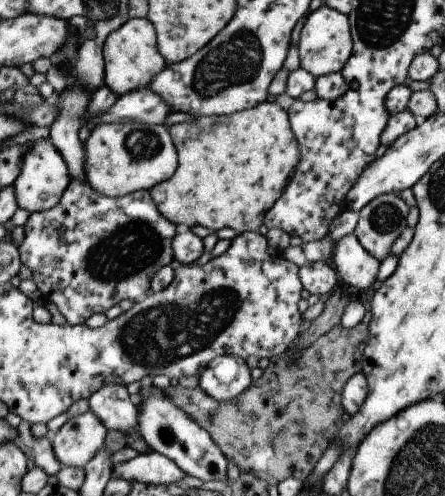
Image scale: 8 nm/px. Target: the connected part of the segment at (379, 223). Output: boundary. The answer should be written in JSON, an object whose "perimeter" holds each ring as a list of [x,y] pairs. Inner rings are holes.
{"perimeter":[[[382,194],[370,200],[359,212],[354,228],[358,243],[376,260],[384,260],[390,254],[392,242],[406,227],[409,208],[394,194]]]}

